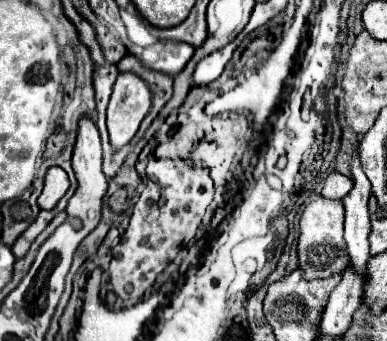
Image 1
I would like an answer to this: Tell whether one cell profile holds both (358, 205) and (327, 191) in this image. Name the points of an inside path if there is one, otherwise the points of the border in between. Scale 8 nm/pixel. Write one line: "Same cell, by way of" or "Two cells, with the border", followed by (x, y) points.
Two cells, with the border (342, 201), (348, 195), (348, 192), (350, 192), (350, 190), (352, 190), (353, 188), (353, 179), (351, 179), (351, 177)

